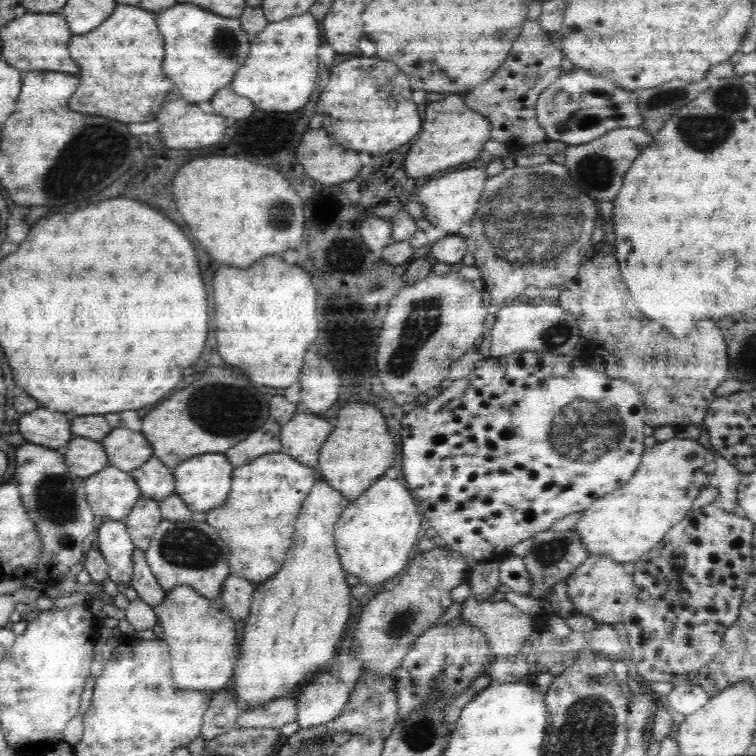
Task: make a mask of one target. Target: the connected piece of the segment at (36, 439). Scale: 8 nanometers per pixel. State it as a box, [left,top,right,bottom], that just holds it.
[20,408,72,449]

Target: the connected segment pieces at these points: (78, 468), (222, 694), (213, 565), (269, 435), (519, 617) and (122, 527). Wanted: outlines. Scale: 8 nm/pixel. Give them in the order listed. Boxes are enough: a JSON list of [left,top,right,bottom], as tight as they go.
[[64,438,109,479],[202,686,241,742],[145,519,233,599],[225,418,281,467],[461,595,538,657],[95,520,136,587]]

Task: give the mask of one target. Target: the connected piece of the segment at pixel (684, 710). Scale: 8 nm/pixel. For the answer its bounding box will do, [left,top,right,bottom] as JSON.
[664,678,709,716]

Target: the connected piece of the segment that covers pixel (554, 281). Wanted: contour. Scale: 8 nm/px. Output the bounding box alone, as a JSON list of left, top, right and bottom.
[458,161,598,308]

